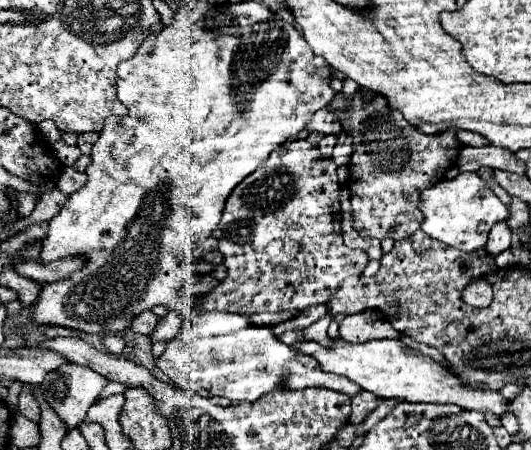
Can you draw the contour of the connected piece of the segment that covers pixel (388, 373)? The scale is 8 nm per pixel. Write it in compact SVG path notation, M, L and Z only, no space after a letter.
M287 330L277 336L287 346L301 350L307 356L313 356L321 370L347 376L351 382L359 384L363 390L373 392L379 398L397 398L403 402L439 402L439 404L457 404L465 410L479 410L479 412L493 412L501 416L507 410L507 400L493 390L471 390L455 374L447 372L441 364L431 360L429 356L421 354L415 348L405 346L397 338L381 338L381 340L367 340L361 344L345 342L343 338L331 340L331 346L323 346L315 340L303 338L303 330Z

